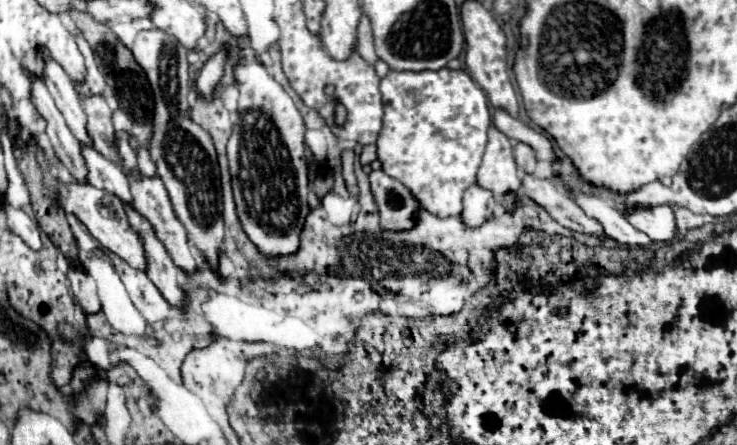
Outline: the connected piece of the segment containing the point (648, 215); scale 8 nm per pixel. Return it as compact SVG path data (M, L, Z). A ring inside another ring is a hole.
M671 206L637 208L635 214L627 216L627 220L655 242L671 242L679 234Z

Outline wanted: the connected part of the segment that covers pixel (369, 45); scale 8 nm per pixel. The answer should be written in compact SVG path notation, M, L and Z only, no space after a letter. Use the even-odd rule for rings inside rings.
M361 18L361 24L359 24L359 44L357 44L357 52L359 56L369 62L369 64L375 64L379 58L375 54L375 48L373 48L373 34L371 34L371 28L369 28L369 20L367 18Z

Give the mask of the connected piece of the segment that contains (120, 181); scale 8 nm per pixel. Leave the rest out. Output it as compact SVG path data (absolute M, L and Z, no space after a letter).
M81 146L81 148L83 148L83 158L85 158L87 170L89 170L89 176L87 176L89 184L93 184L95 188L113 192L121 202L133 206L129 182L127 182L125 174L121 172L121 168L117 168L113 162L103 158L95 148L89 148L89 146Z

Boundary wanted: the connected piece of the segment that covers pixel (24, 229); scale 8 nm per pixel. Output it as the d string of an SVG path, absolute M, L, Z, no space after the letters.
M5 202L3 206L3 212L7 216L7 224L9 224L9 230L13 234L17 234L19 238L23 238L23 242L31 248L31 250L41 250L43 244L41 244L41 238L39 238L39 226L37 222L33 222L23 210L15 210L11 204Z

